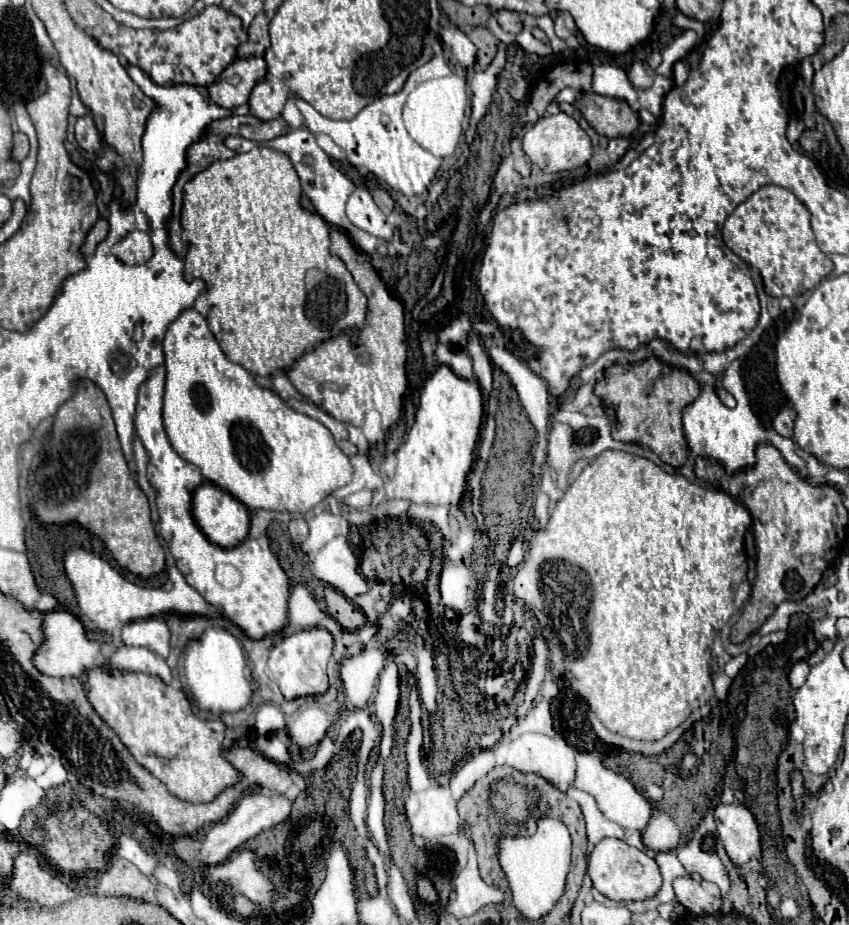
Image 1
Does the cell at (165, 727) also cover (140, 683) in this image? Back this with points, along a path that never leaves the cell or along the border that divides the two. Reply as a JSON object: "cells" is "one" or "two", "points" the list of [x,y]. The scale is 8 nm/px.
{"cells":"one","points":[[160,705]]}

